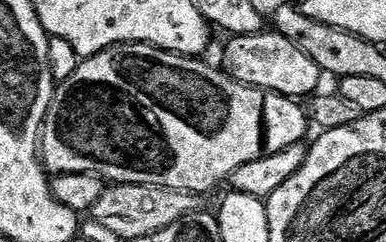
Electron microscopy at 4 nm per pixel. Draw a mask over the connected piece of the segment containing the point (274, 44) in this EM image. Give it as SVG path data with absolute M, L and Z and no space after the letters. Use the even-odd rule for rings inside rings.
M274 32L257 34L236 34L228 37L227 51L223 54L222 69L246 86L256 86L283 94L286 98L306 99L320 89L319 81L325 78L322 70L293 40ZM319 86L319 87L318 87ZM307 94L307 95L306 95Z

